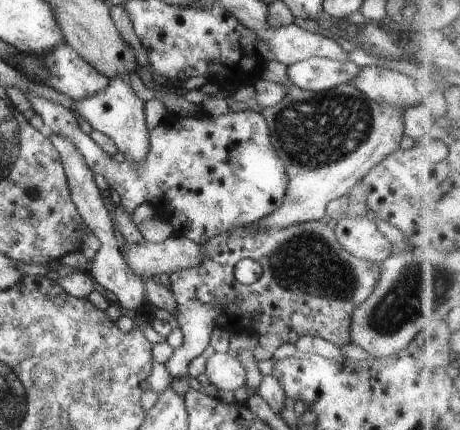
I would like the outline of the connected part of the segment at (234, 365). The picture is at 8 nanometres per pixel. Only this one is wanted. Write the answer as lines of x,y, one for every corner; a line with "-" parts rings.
231,352
213,353
207,359
204,372
210,383
221,391
235,392
246,385
247,373
237,356

